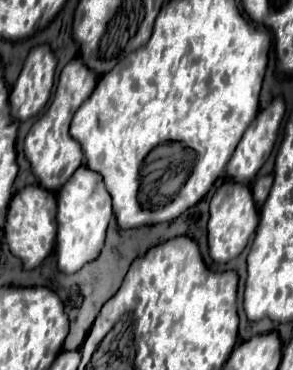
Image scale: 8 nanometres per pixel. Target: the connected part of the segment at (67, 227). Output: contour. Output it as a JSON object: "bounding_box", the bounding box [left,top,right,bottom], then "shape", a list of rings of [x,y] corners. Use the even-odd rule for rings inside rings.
{"bounding_box":[57,165,113,273],"shape":[[[81,165],[57,193],[57,261],[59,271],[75,273],[87,261],[95,259],[101,251],[101,243],[105,241],[105,229],[113,215],[111,195],[107,193],[101,175]]]}

